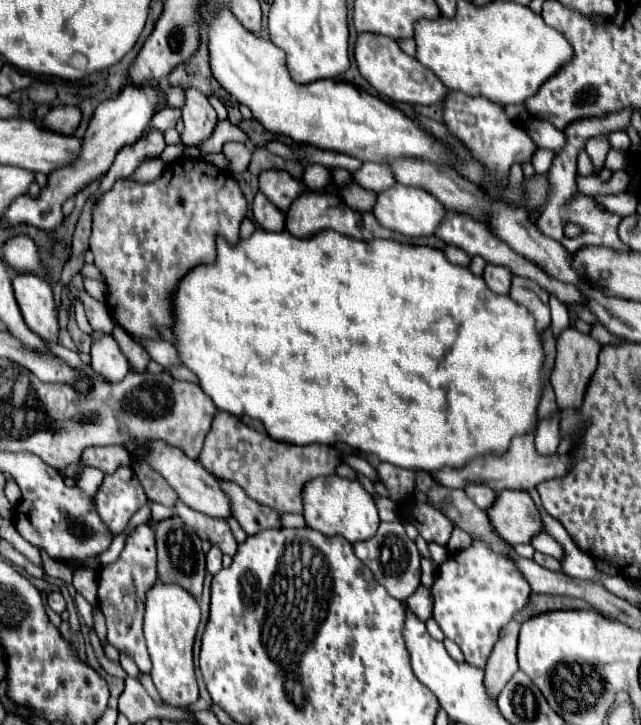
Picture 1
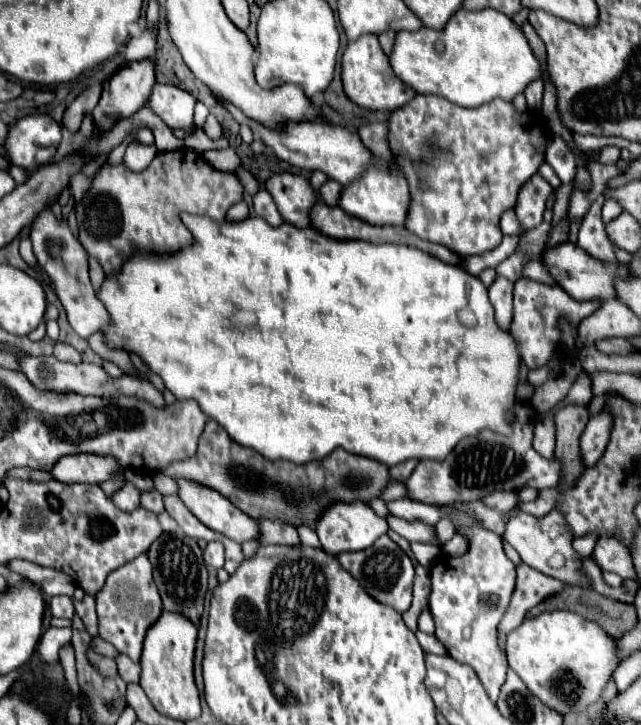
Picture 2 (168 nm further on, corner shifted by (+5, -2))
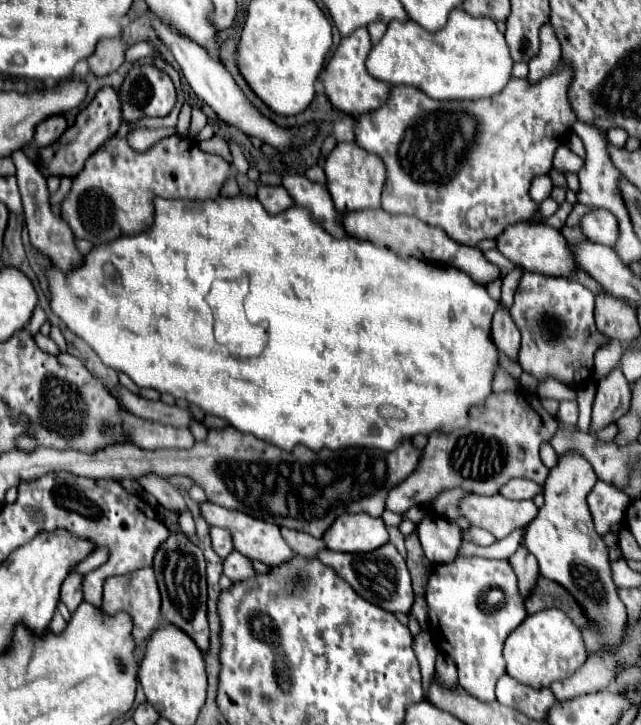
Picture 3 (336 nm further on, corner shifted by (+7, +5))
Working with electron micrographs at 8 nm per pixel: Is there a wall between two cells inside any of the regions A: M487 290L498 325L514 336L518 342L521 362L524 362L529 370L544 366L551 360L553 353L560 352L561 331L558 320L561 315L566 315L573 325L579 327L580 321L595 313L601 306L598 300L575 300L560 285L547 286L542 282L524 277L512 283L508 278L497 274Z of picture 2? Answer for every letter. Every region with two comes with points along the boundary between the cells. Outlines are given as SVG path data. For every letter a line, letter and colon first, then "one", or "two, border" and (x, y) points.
A: two, border (513, 283), (512, 317), (508, 326), (509, 330)

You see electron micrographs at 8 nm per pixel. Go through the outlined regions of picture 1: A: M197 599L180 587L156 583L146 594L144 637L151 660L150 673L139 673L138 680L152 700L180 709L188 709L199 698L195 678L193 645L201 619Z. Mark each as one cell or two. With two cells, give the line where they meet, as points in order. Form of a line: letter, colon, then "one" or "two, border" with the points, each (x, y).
A: two, border (150, 673), (155, 690), (162, 703)

